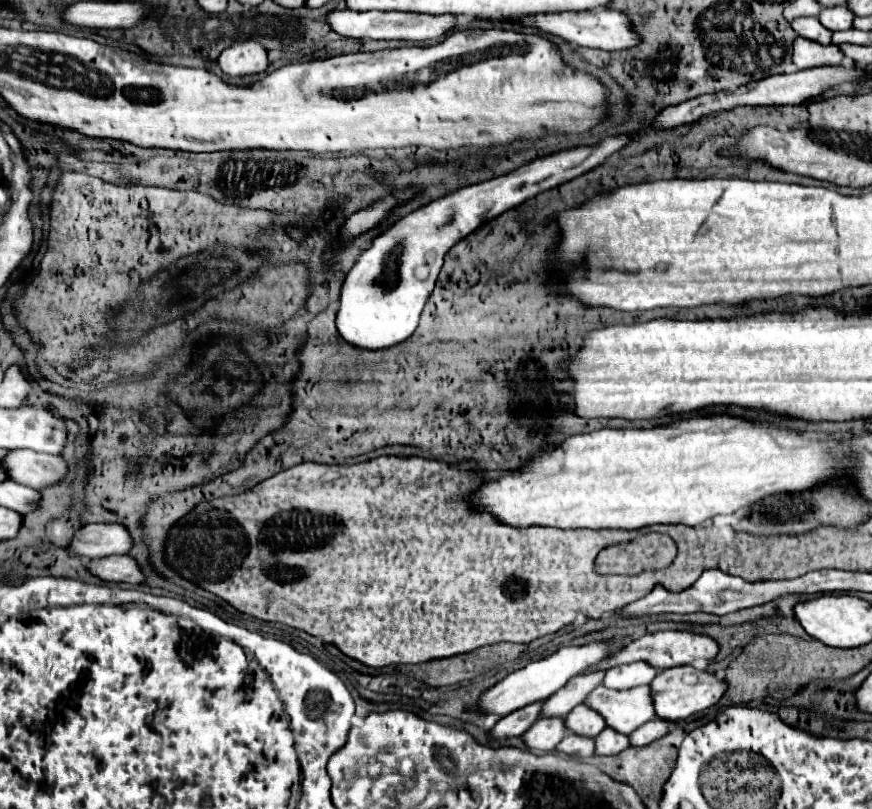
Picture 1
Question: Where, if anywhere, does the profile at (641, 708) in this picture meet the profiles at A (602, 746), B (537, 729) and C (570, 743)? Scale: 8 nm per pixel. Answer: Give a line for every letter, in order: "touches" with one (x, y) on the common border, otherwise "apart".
A: touches (617, 732)
B: apart
C: apart

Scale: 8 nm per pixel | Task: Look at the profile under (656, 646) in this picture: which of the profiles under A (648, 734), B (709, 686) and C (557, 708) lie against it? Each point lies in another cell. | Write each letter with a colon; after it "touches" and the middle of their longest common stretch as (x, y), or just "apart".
A: apart
B: touches (675, 666)
C: touches (593, 672)

